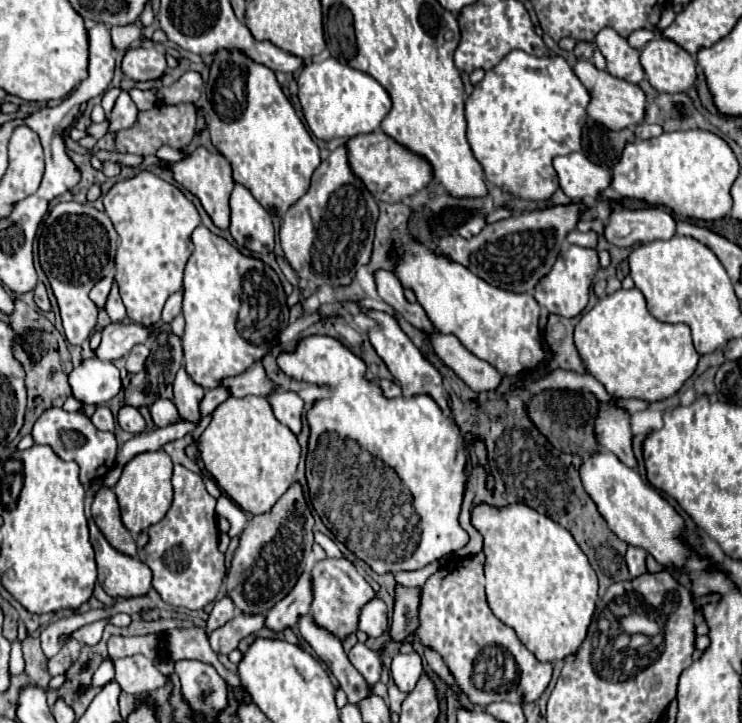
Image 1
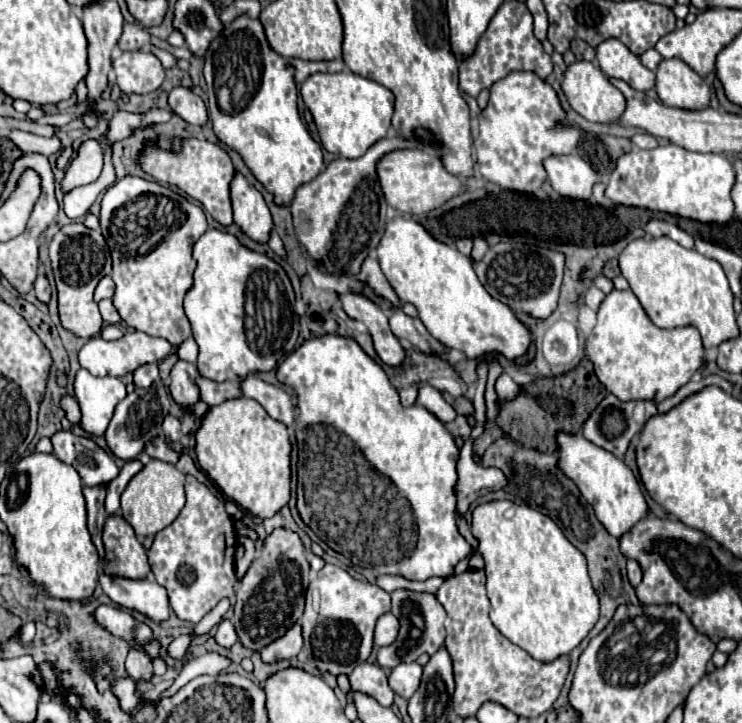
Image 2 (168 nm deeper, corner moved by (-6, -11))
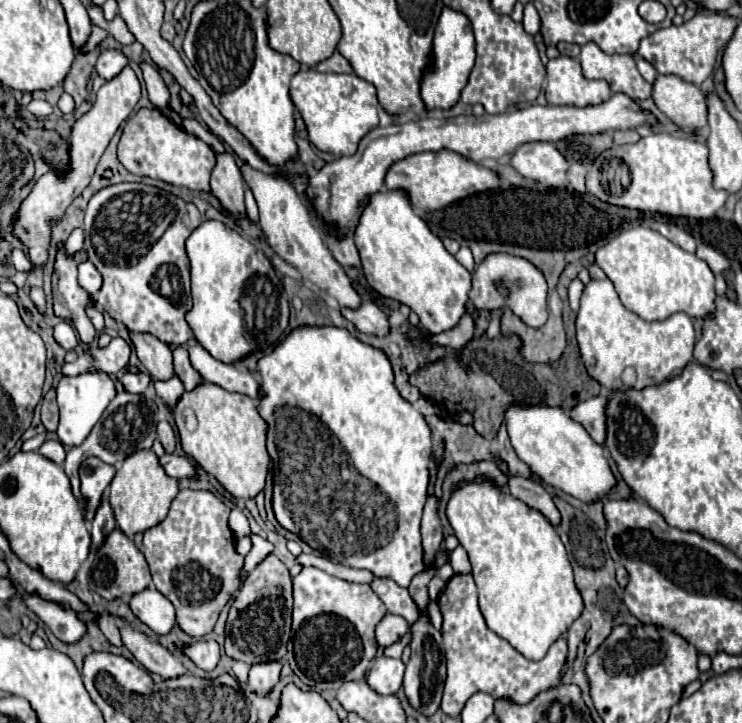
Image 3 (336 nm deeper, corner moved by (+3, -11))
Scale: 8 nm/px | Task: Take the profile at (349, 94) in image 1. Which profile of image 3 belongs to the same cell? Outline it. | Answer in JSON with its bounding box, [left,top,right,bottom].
[290,68,378,156]

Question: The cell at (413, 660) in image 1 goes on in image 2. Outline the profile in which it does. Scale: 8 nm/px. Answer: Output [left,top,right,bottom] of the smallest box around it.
[389,662,423,700]

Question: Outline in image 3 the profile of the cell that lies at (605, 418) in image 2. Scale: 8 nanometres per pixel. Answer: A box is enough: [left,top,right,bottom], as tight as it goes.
[570,396,608,444]

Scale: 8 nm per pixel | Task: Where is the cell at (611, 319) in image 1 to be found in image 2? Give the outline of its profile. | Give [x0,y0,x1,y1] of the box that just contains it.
[585,290,703,400]

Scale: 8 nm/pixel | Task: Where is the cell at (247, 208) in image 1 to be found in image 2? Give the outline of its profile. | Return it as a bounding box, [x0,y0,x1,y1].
[231,172,273,244]

